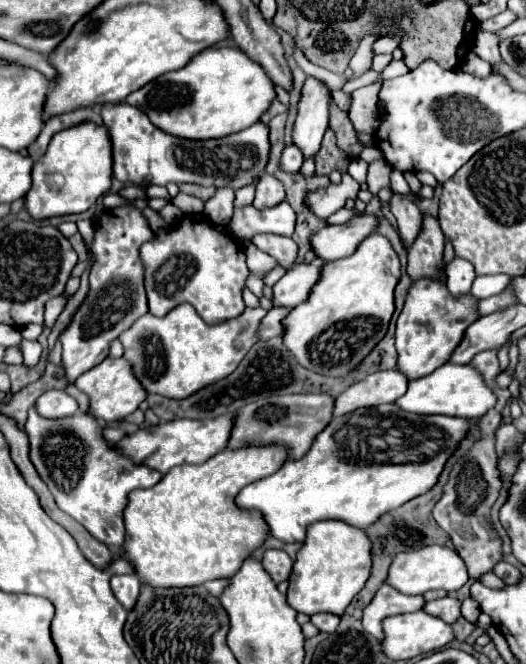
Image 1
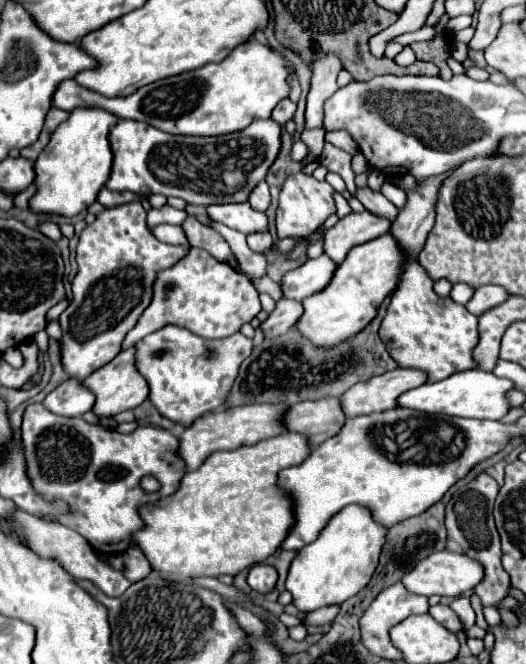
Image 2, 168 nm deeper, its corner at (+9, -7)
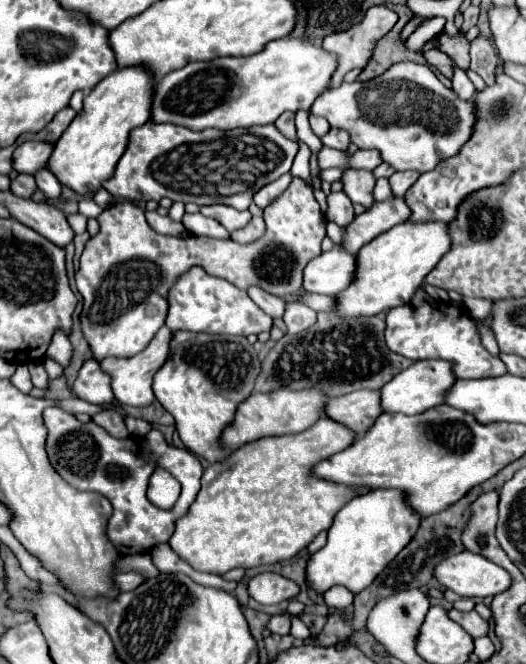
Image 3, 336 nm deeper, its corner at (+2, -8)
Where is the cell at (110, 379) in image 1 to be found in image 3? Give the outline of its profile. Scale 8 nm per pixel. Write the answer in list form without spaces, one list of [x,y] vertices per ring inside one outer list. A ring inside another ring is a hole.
[[[164,326],[164,328],[160,328],[156,332],[156,336],[148,344],[148,348],[144,348],[144,352],[138,352],[132,358],[106,358],[100,364],[102,370],[112,378],[112,392],[114,392],[114,398],[120,404],[126,404],[126,406],[150,406],[154,402],[152,376],[164,364],[164,360],[168,356],[168,342],[170,342],[170,338],[172,338],[172,332]]]

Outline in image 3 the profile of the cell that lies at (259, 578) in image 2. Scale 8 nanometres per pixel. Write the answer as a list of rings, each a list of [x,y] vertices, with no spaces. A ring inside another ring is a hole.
[[[274,572],[258,574],[250,580],[248,592],[260,604],[280,604],[282,600],[290,600],[298,595],[298,585]]]

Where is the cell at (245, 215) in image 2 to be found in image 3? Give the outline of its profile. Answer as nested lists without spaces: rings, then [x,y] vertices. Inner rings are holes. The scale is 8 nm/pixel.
[[[202,206],[200,212],[204,216],[218,220],[228,232],[244,228],[244,224],[248,224],[248,220],[252,220],[250,210],[236,210],[232,206]]]

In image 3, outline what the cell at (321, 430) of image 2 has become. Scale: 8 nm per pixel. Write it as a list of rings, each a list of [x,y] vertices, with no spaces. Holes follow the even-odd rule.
[[[358,390],[338,398],[330,398],[324,404],[324,416],[350,428],[354,434],[364,434],[372,422],[382,414],[378,390]]]

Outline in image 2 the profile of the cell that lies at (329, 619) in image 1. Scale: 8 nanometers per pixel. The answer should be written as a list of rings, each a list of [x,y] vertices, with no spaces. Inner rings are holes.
[[[327,605],[327,607],[321,607],[321,609],[307,613],[305,621],[309,625],[325,625],[325,623],[331,623],[337,613],[339,613],[339,605]]]

